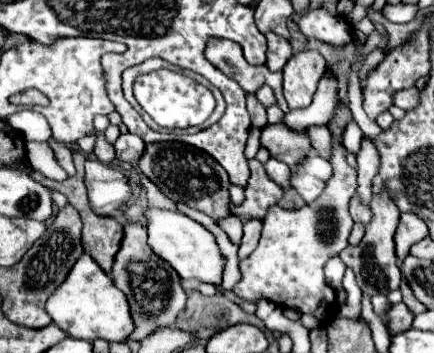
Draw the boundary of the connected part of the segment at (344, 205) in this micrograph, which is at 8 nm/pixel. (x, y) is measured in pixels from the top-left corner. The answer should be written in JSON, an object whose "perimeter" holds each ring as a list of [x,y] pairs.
{"perimeter":[[[332,141],[332,147],[330,163],[334,167],[334,175],[318,201],[298,211],[272,207],[262,219],[264,227],[258,247],[240,261],[242,281],[234,287],[234,293],[240,299],[252,303],[268,299],[282,307],[298,309],[300,313],[312,313],[320,321],[336,317],[336,291],[326,283],[324,263],[348,247],[348,235],[354,225],[348,213],[348,203],[356,193],[358,183],[356,169],[346,163],[346,149],[336,141]]]}

